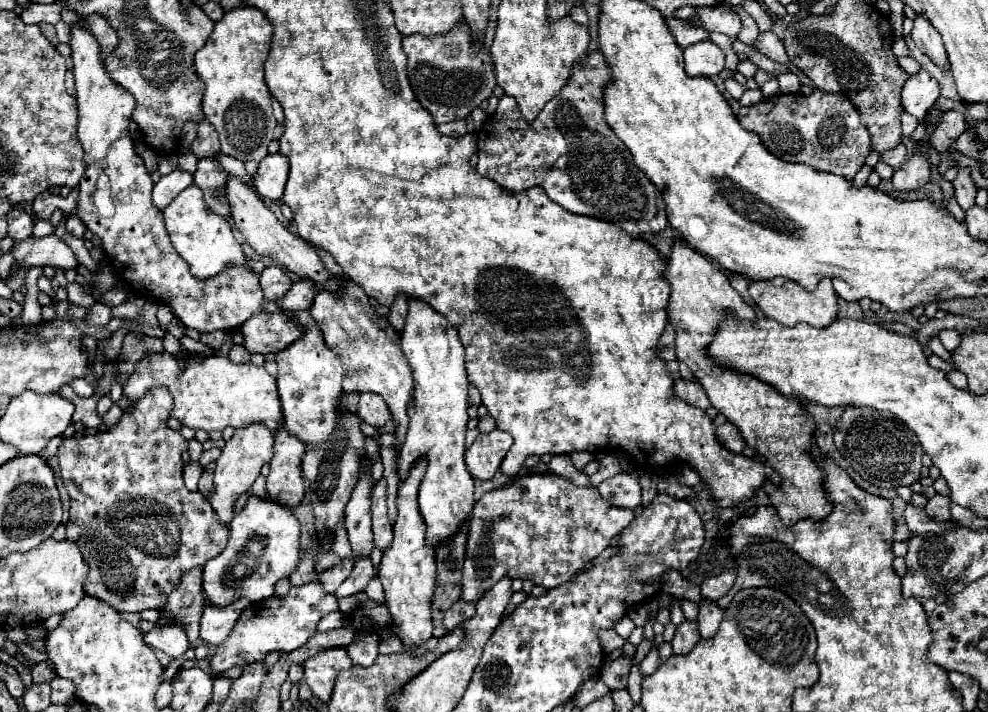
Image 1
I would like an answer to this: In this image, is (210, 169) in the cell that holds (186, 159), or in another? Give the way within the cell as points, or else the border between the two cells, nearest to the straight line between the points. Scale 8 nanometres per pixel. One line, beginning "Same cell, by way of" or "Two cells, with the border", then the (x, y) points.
Two cells, with the border (193, 175), (196, 173), (197, 161), (199, 159)

